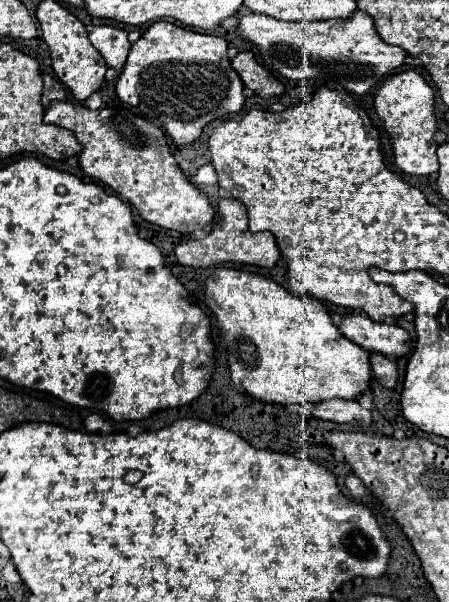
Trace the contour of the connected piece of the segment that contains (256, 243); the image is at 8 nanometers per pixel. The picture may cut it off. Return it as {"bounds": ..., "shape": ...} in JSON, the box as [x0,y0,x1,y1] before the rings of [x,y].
{"bounds":[175,198,279,268],"shape":[[[219,198],[217,202],[217,216],[213,230],[203,240],[187,240],[175,246],[175,256],[179,264],[185,266],[197,266],[197,268],[209,268],[221,262],[241,262],[241,264],[255,264],[263,268],[275,266],[279,258],[279,248],[275,244],[275,238],[271,232],[249,232],[247,228],[247,210],[245,206],[235,198]]]}

